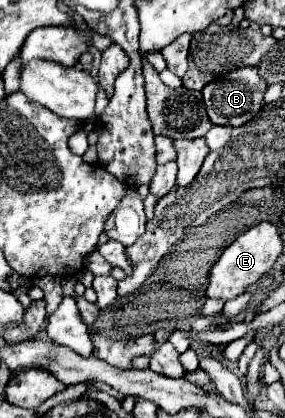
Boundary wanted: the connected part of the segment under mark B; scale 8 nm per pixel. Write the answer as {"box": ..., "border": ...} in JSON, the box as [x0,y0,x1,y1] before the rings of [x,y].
{"box":[202,67,266,127],"border":[[[246,67],[246,69],[236,69],[228,75],[222,75],[214,81],[210,81],[202,89],[202,95],[204,95],[204,105],[208,111],[208,117],[214,125],[240,127],[260,113],[264,91],[266,91],[266,83],[262,83],[262,77],[258,77],[256,67]]]}

